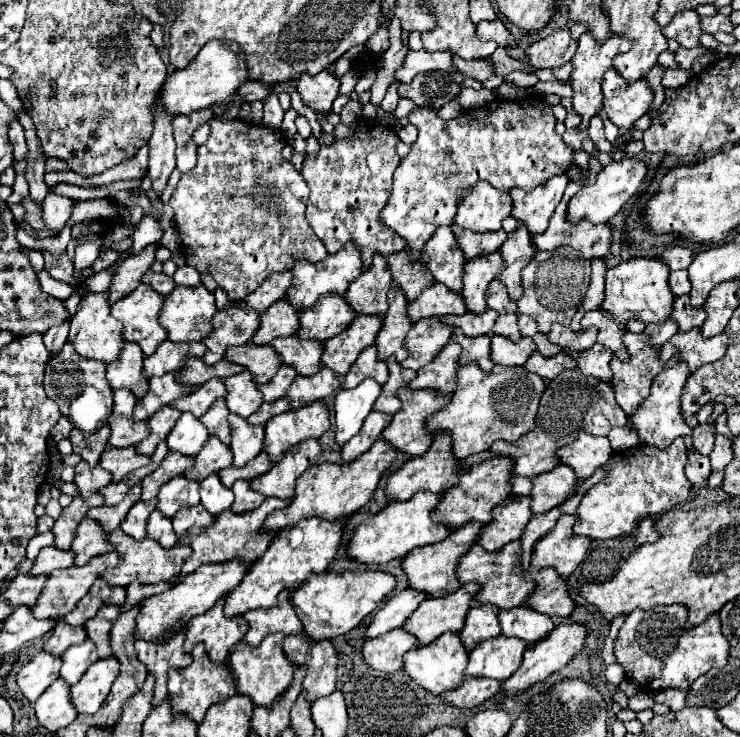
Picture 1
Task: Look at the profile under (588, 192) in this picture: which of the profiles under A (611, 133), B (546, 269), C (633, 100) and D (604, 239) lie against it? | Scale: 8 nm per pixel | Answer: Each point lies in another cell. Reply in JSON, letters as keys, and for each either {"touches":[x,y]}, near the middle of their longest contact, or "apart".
{"A":"apart","B":"apart","C":{"touches":[619,161]},"D":{"touches":[582,220]}}

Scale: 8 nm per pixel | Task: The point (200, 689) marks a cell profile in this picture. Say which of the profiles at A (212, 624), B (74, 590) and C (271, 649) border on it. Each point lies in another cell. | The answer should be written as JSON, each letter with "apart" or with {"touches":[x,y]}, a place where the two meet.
{"A":{"touches":[207,654]},"B":"apart","C":{"touches":[233,677]}}

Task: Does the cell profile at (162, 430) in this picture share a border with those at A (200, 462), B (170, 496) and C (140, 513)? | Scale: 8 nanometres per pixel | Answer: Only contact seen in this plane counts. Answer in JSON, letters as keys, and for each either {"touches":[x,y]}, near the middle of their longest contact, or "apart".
{"A":"apart","B":"apart","C":"apart"}

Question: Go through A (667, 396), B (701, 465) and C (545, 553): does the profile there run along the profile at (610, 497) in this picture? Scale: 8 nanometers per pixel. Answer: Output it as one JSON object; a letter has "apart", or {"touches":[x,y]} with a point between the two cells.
{"A":{"touches":[659,447]},"B":{"touches":[684,470]},"C":{"touches":[579,536]}}

